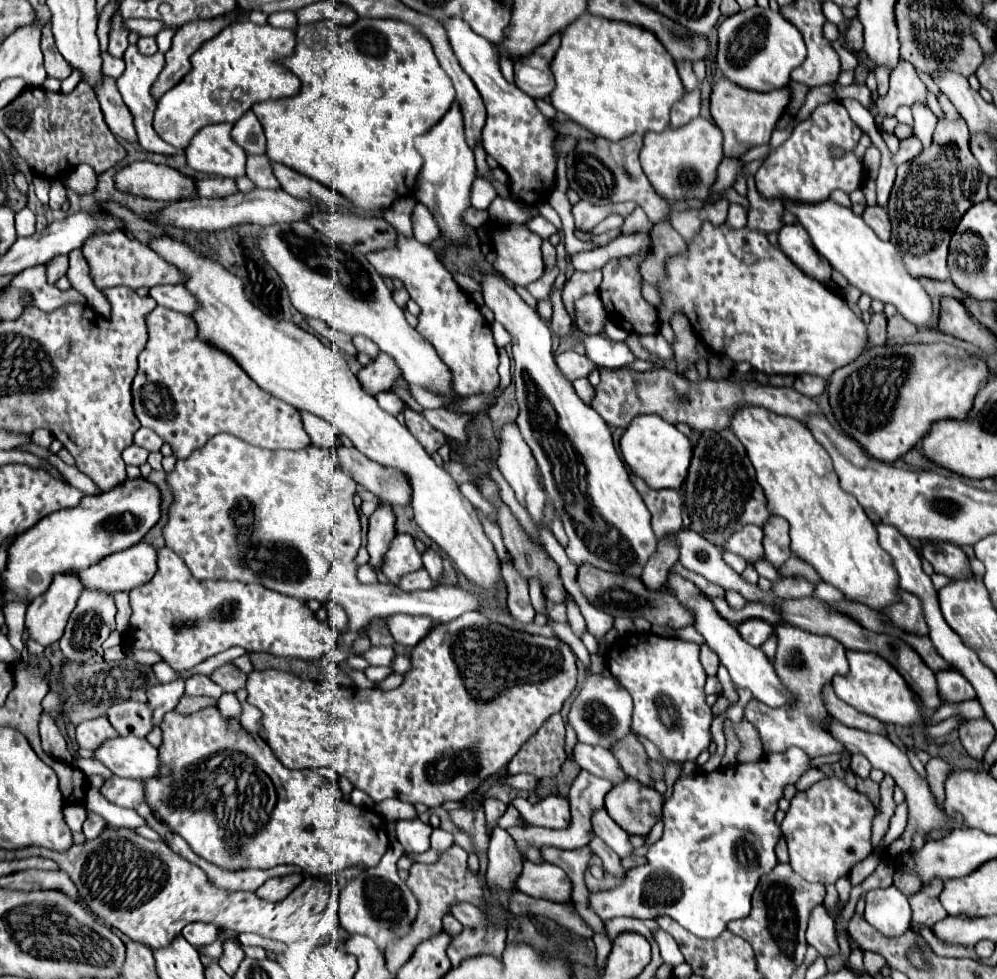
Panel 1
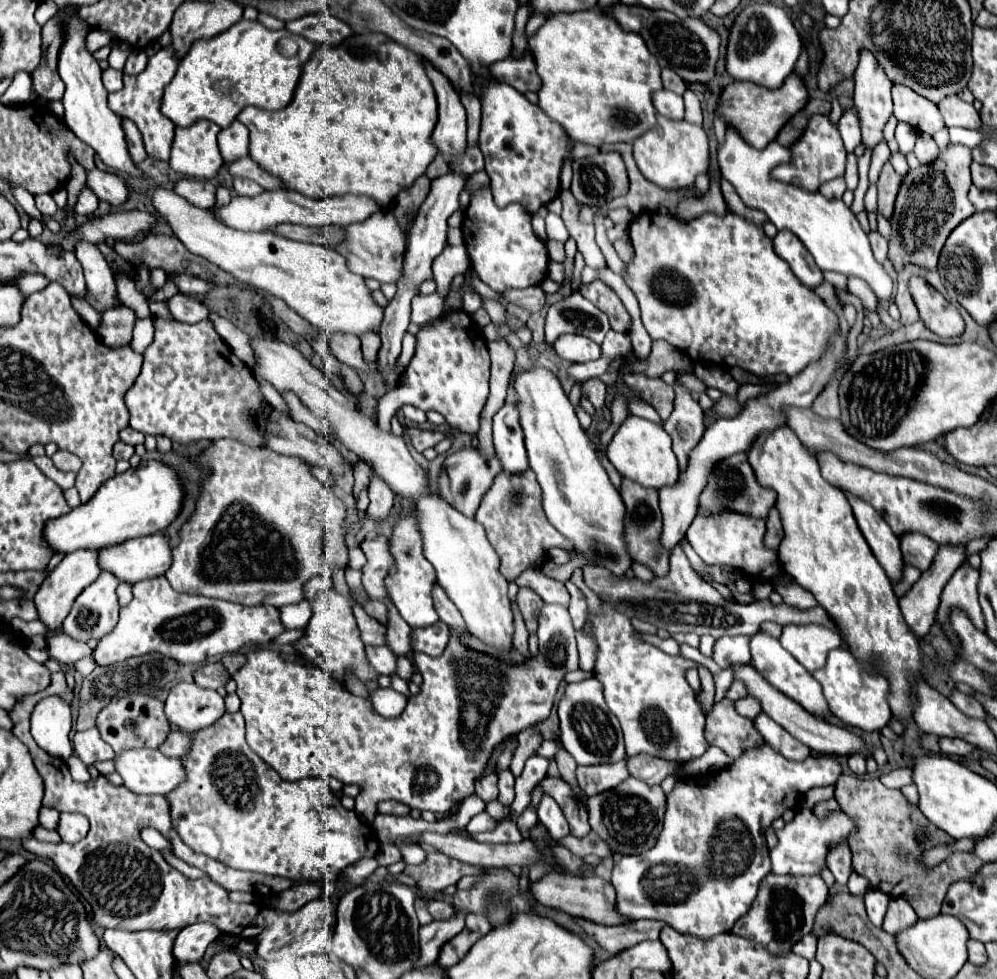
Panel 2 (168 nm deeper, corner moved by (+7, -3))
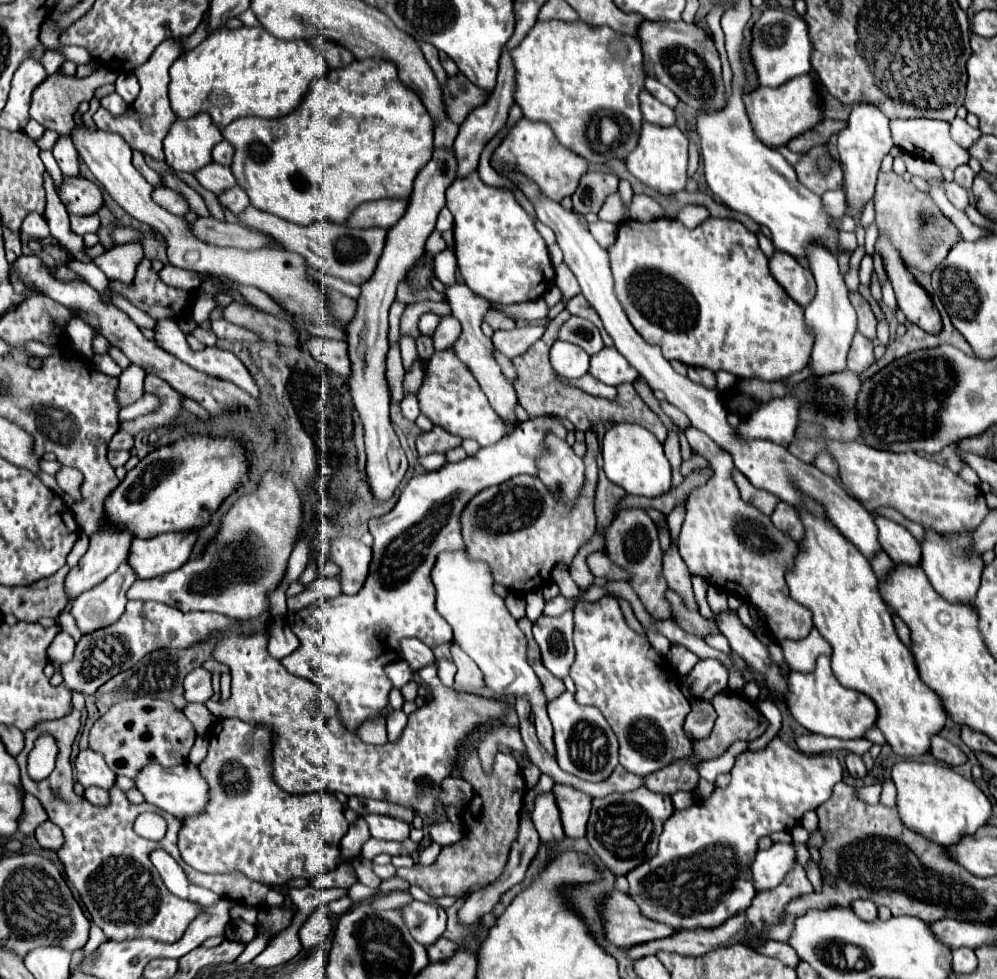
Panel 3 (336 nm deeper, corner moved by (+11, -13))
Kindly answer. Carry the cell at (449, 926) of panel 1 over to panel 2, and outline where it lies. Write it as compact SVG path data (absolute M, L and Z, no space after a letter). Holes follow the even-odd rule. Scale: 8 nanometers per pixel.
M419 895L415 897L414 907L415 907L416 915L420 922L420 925L429 924L433 920L433 918L431 917L431 915L427 910L427 906L424 900L421 897L419 897Z

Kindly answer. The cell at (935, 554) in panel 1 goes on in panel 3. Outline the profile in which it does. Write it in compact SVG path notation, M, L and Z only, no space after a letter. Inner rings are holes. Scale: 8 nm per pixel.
M875 517L879 527L879 541L883 551L893 559L897 565L921 565L921 543L901 525L885 519Z

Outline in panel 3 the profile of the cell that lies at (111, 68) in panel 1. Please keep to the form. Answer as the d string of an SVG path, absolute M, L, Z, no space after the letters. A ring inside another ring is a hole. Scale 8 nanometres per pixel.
M117 93L105 95L105 97L101 99L101 105L103 105L105 109L109 109L111 113L123 113L123 111L127 109L127 103L125 103L125 101L123 101L123 97L121 97L121 95L117 95Z

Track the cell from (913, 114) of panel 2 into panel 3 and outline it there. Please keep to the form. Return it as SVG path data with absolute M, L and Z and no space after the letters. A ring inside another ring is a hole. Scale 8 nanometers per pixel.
M893 119L891 137L897 147L919 155L935 165L957 169L969 161L967 149L959 147L949 135L949 123L935 119Z

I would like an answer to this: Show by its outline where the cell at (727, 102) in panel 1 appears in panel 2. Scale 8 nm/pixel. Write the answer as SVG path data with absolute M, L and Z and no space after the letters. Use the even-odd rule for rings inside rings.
M789 75L785 83L777 89L767 89L767 87L757 87L755 83L745 83L745 81L735 81L725 87L721 99L719 99L719 109L725 115L727 123L733 125L741 137L751 143L755 149L763 149L767 143L771 143L777 137L777 131L809 101L807 87L799 75Z

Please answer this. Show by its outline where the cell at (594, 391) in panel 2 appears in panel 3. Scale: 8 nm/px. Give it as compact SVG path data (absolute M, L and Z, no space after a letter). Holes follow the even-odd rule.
M593 429L585 433L585 445L587 485L573 511L567 511L561 503L557 503L545 485L541 485L541 481L537 481L533 475L517 475L501 485L483 489L465 507L461 515L465 547L469 549L469 557L489 563L495 583L521 593L537 589L549 579L555 563L565 563L569 567L579 549L593 539L593 499L597 485L595 457L599 453L599 441Z

